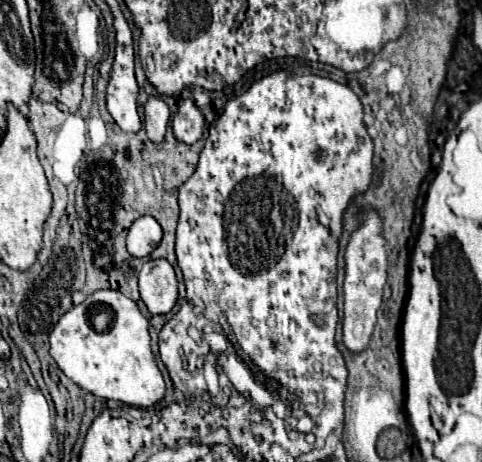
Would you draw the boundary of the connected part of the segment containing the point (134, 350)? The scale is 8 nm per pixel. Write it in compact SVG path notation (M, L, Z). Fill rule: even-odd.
M98 290L90 294L82 304L70 308L50 334L50 356L56 360L58 368L76 382L82 390L92 392L98 398L115 400L136 408L148 408L160 402L166 394L166 384L156 358L150 348L148 320L140 312L134 300L126 298L118 290Z

